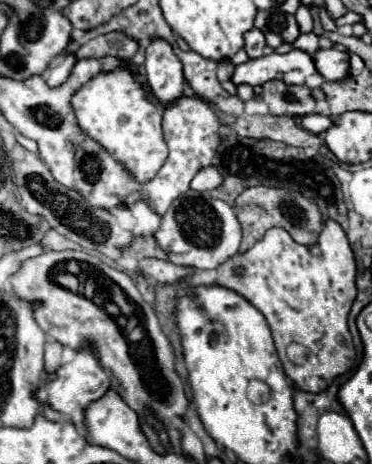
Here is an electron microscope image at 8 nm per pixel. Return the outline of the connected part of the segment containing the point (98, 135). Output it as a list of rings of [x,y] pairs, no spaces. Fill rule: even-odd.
[[[127,69],[101,73],[85,83],[73,97],[79,127],[95,141],[99,141],[125,169],[139,181],[149,181],[165,163],[167,145],[161,133],[161,111],[147,101],[147,91],[135,81]]]

